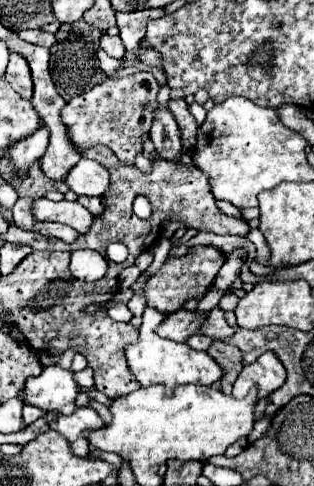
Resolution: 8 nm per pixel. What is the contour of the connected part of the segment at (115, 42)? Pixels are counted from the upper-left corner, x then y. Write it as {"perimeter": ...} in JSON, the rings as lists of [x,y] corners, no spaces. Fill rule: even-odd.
{"perimeter":[[[104,33],[100,39],[100,47],[114,59],[124,59],[124,55],[126,55],[126,49],[124,49],[120,37],[110,37]]]}

